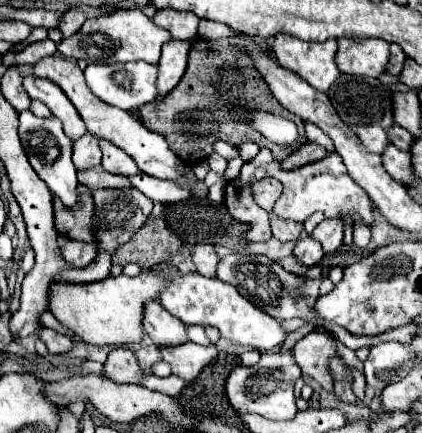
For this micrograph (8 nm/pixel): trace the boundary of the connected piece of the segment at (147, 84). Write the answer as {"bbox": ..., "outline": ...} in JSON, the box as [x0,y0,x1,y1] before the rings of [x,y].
{"bbox":[85,61,157,111],"outline":[[[145,61],[133,63],[113,63],[113,65],[89,65],[85,69],[85,79],[93,95],[97,95],[107,105],[119,107],[123,111],[139,109],[145,103],[151,103],[157,95],[155,79],[157,79],[157,65],[149,65]]]}

